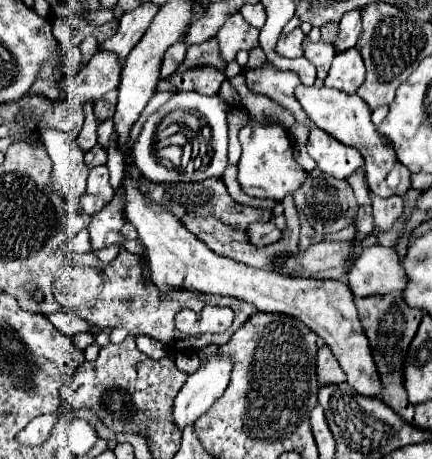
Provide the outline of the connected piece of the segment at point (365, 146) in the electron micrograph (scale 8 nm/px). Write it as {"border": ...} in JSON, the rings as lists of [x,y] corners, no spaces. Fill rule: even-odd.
{"border":[[[299,85],[295,95],[299,97],[299,103],[303,105],[305,113],[315,121],[315,125],[319,125],[323,131],[327,131],[341,143],[355,147],[363,155],[365,169],[367,169],[367,183],[375,195],[379,195],[379,197],[385,197],[385,193],[407,195],[407,191],[411,189],[411,173],[405,165],[401,165],[397,161],[395,149],[391,145],[387,145],[387,139],[375,129],[375,125],[371,121],[373,111],[359,95],[349,95],[345,91],[329,89],[329,87],[317,89],[317,87],[305,87],[305,85]],[[389,173],[399,175],[399,185],[389,187],[389,183],[387,183]]]}

